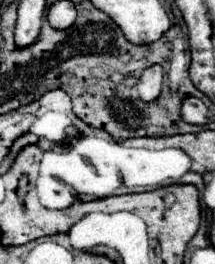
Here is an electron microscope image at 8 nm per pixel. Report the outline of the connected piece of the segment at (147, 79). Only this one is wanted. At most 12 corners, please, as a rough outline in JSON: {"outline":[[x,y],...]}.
{"outline":[[148,67],[136,85],[140,99],[154,101],[160,95],[164,71]]}

